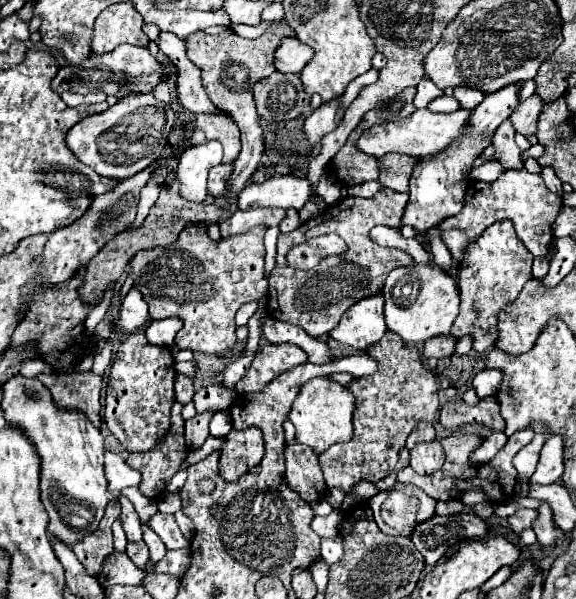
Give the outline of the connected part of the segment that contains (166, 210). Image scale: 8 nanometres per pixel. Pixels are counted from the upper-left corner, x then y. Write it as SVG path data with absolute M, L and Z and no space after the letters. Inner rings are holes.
M169 170L165 176L165 186L155 202L155 206L151 208L149 216L145 218L145 222L139 228L129 230L127 234L119 234L117 238L109 240L101 252L85 266L85 274L83 274L83 284L79 286L79 298L83 298L85 304L89 306L97 306L101 304L101 300L105 298L105 290L107 288L115 288L119 278L125 272L125 264L139 252L139 250L151 250L155 246L169 246L171 242L175 242L175 238L179 238L179 232L189 224L189 222L223 222L232 214L231 210L222 210L217 208L215 204L203 204L203 202L191 202L187 198L183 198L179 194L179 180L175 178L175 172Z

